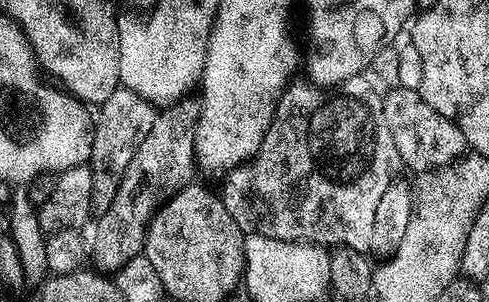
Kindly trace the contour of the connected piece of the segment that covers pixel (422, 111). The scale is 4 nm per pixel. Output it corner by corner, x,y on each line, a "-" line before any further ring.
392,88
391,94
383,97
383,110
385,111
385,123
389,126
389,131
393,135
393,143
397,143
400,162
411,169
416,169
416,174
422,175
430,173
436,167
450,165
459,160
468,152
469,146
467,140
463,138
463,133
454,121
445,119
425,103
425,99
418,91
413,89

